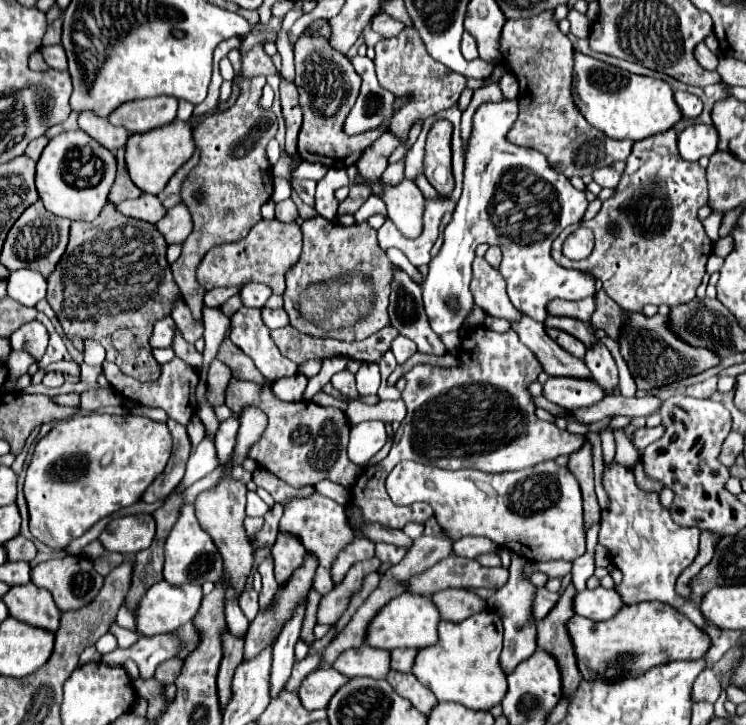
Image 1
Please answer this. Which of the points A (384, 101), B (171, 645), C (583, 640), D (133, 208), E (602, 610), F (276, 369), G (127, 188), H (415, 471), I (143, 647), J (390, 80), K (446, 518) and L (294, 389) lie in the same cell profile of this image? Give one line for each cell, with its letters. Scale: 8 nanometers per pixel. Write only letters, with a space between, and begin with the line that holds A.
A
B I
C
D
E
F
G
H K
J
L

